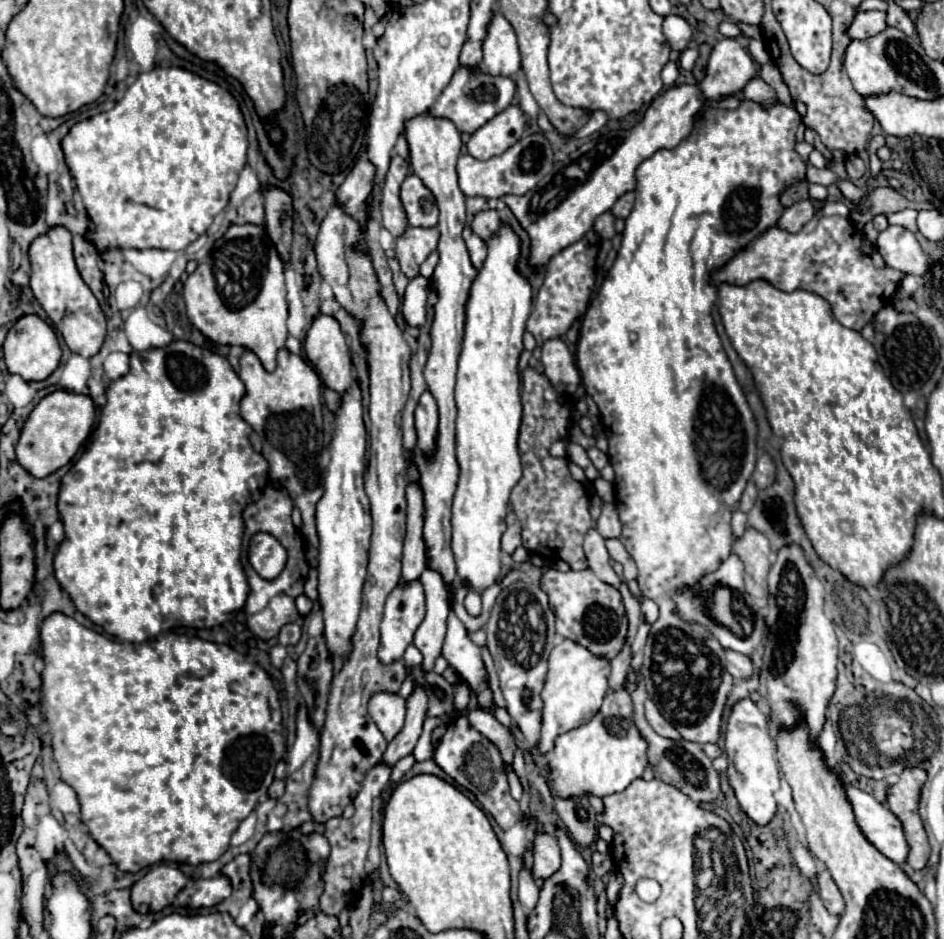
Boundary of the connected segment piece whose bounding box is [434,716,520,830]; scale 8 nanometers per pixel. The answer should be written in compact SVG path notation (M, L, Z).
M460 716L454 722L446 726L446 732L442 736L442 742L438 742L434 750L434 762L452 778L456 780L462 788L472 792L476 800L482 804L482 808L492 814L496 824L502 830L512 828L518 818L520 818L520 806L518 802L510 796L508 788L508 778L506 778L506 766L500 758L500 750L484 738L476 728L470 726L470 722Z

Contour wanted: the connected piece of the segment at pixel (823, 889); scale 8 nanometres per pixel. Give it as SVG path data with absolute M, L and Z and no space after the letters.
M822 868L818 874L818 886L820 886L820 898L826 906L826 910L834 916L840 916L844 912L844 898L826 868Z

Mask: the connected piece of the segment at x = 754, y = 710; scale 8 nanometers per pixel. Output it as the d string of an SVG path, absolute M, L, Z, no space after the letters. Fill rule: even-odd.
M740 700L728 718L726 726L726 754L728 754L728 780L736 792L736 798L750 820L758 826L766 826L776 814L774 792L780 788L780 768L776 760L776 744L766 714L752 702Z

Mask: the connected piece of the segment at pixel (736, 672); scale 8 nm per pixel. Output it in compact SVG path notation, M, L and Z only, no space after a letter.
M726 650L726 668L736 680L746 680L754 672L752 660L746 658L744 654L738 654L738 652L732 652L732 650Z

